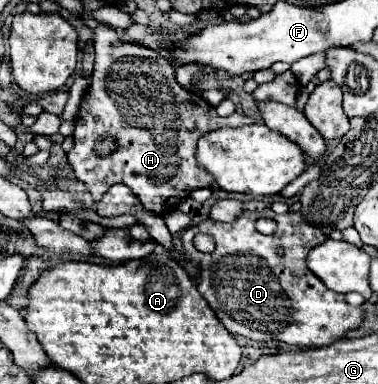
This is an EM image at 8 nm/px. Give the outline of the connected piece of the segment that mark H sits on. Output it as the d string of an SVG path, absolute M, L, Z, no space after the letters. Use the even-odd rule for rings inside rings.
M85 16L85 24L93 28L95 70L93 70L93 84L89 88L89 96L85 94L81 108L77 112L77 118L75 118L75 124L77 124L75 132L73 132L75 144L67 154L69 162L73 164L77 180L87 184L87 192L91 192L95 202L101 200L101 196L107 192L107 188L111 184L121 182L121 184L129 186L133 190L133 194L139 196L141 204L147 210L151 210L153 214L165 216L171 210L175 210L175 204L181 198L189 196L197 188L209 188L213 184L213 176L205 174L195 162L197 138L209 130L217 130L217 128L225 128L225 126L237 128L237 126L253 124L253 120L239 112L233 112L227 118L217 116L217 112L211 104L207 104L199 96L189 94L189 90L185 90L183 86L177 84L173 64L165 56L161 56L159 50L153 50L153 48L147 48L141 44L123 42L111 26L99 24L91 16ZM105 136L111 136L115 140L115 150L107 156L99 156L95 152L95 144Z

